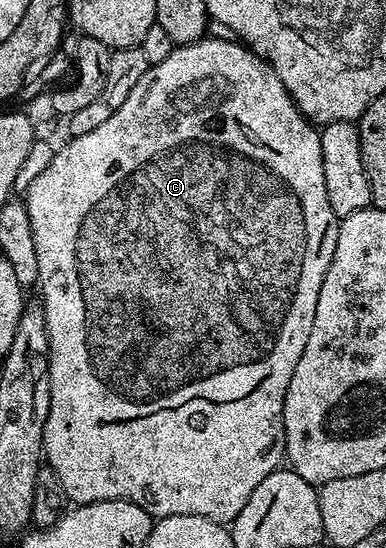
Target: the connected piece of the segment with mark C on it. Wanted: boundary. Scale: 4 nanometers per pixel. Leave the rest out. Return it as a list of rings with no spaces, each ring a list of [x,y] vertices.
[[[205,35],[199,41],[188,45],[176,45],[162,59],[162,63],[148,68],[146,75],[138,79],[134,91],[102,123],[102,127],[90,131],[90,135],[78,135],[69,140],[65,149],[57,148],[52,162],[33,182],[26,186],[27,209],[30,227],[33,229],[34,248],[38,257],[38,290],[44,296],[42,308],[48,332],[48,370],[50,371],[50,411],[46,415],[44,428],[44,457],[47,468],[58,475],[62,487],[66,487],[69,502],[76,505],[89,505],[99,501],[135,501],[153,519],[170,515],[198,515],[211,521],[230,523],[246,507],[246,499],[275,469],[281,468],[285,460],[284,451],[284,400],[287,388],[290,387],[290,375],[294,375],[294,367],[298,367],[298,359],[302,359],[302,351],[306,351],[306,339],[310,339],[310,327],[314,327],[314,311],[318,307],[318,291],[322,291],[322,279],[326,279],[326,271],[330,267],[330,259],[334,259],[334,243],[338,239],[340,221],[330,207],[330,199],[326,199],[326,175],[322,175],[322,143],[317,126],[300,114],[300,109],[290,99],[286,87],[282,87],[282,79],[269,65],[252,52],[247,45],[236,39],[223,41],[220,37]]]

